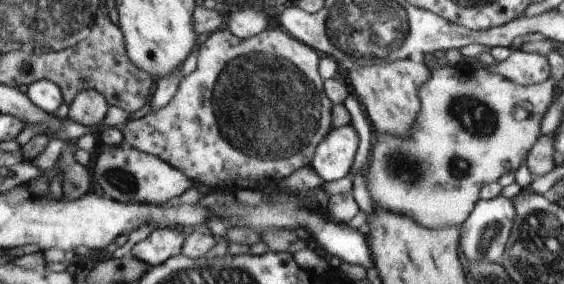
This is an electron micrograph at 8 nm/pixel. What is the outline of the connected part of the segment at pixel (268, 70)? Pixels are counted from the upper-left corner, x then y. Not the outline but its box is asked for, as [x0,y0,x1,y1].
[120,28,331,191]

